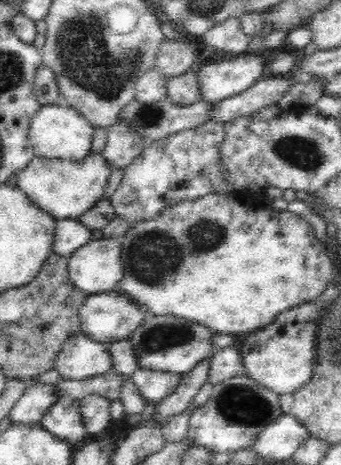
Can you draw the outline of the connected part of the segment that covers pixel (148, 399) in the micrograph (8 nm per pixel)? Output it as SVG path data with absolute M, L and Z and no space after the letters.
M135 370L128 376L141 399L146 403L155 403L165 398L177 384L180 378L177 374L150 372L149 370Z

